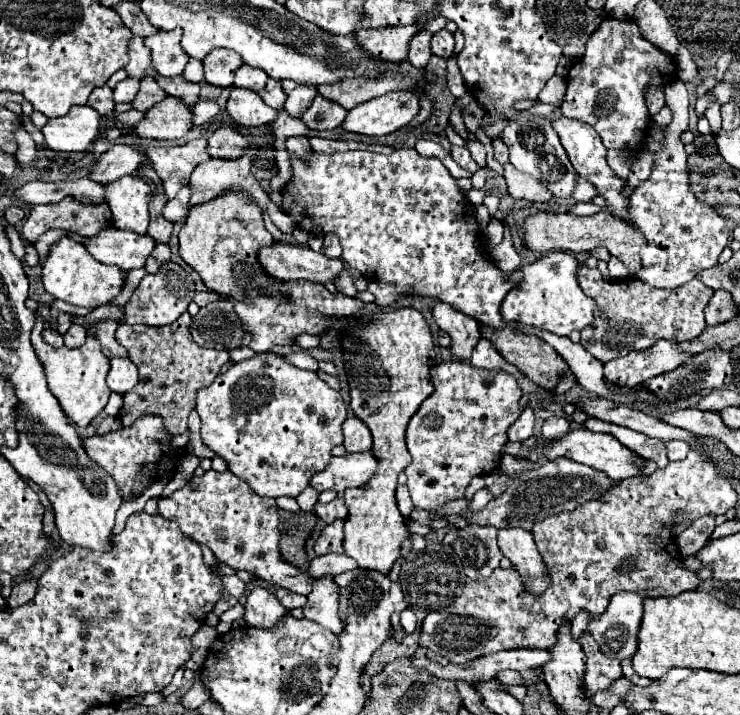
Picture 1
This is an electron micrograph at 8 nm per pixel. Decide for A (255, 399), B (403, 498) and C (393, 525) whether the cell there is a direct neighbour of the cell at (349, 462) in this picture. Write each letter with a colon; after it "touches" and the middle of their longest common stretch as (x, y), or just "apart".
A: touches (321, 469)
B: apart
C: touches (372, 476)

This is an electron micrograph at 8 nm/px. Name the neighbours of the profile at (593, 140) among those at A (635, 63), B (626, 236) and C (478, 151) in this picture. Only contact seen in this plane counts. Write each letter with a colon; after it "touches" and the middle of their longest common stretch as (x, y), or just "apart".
A: touches (588, 125)
B: touches (615, 215)
C: apart

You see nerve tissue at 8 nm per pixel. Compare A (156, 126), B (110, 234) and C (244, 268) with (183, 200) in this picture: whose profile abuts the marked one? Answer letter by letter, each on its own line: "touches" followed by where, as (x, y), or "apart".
A: apart
B: apart
C: touches (187, 213)

